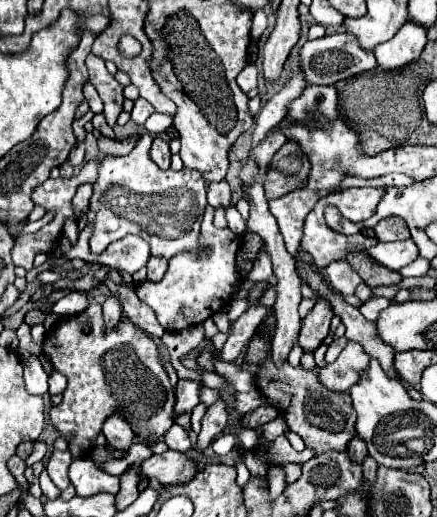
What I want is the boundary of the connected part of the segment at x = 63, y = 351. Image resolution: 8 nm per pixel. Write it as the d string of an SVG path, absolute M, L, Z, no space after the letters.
M91 304L75 316L63 316L61 322L45 334L43 354L53 368L67 376L69 384L61 404L49 410L51 426L69 442L73 458L85 458L95 450L95 440L101 434L101 424L117 412L129 422L135 436L145 440L145 432L163 436L173 424L175 392L169 376L159 360L155 342L137 326L123 320L107 332L101 304Z

